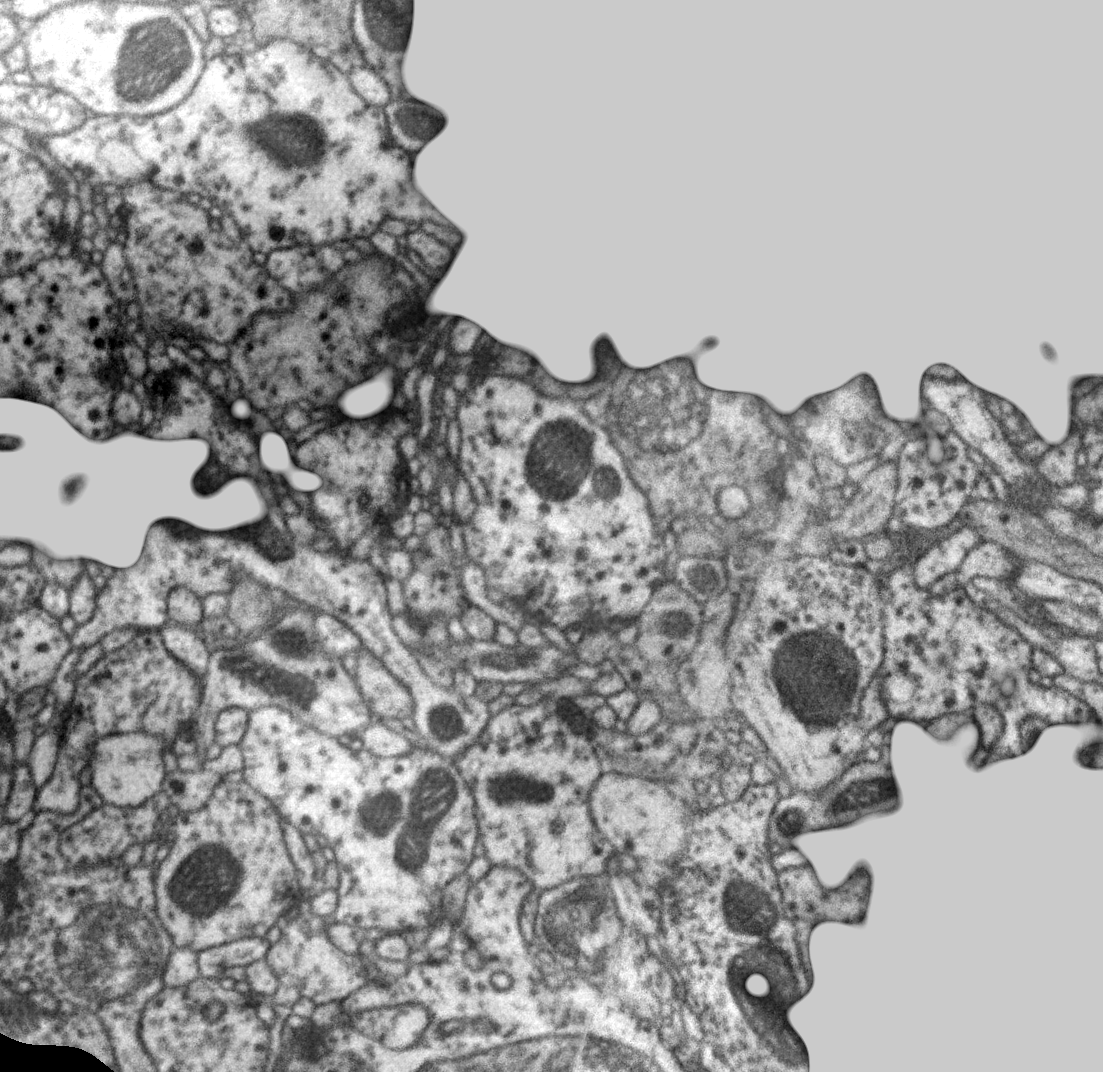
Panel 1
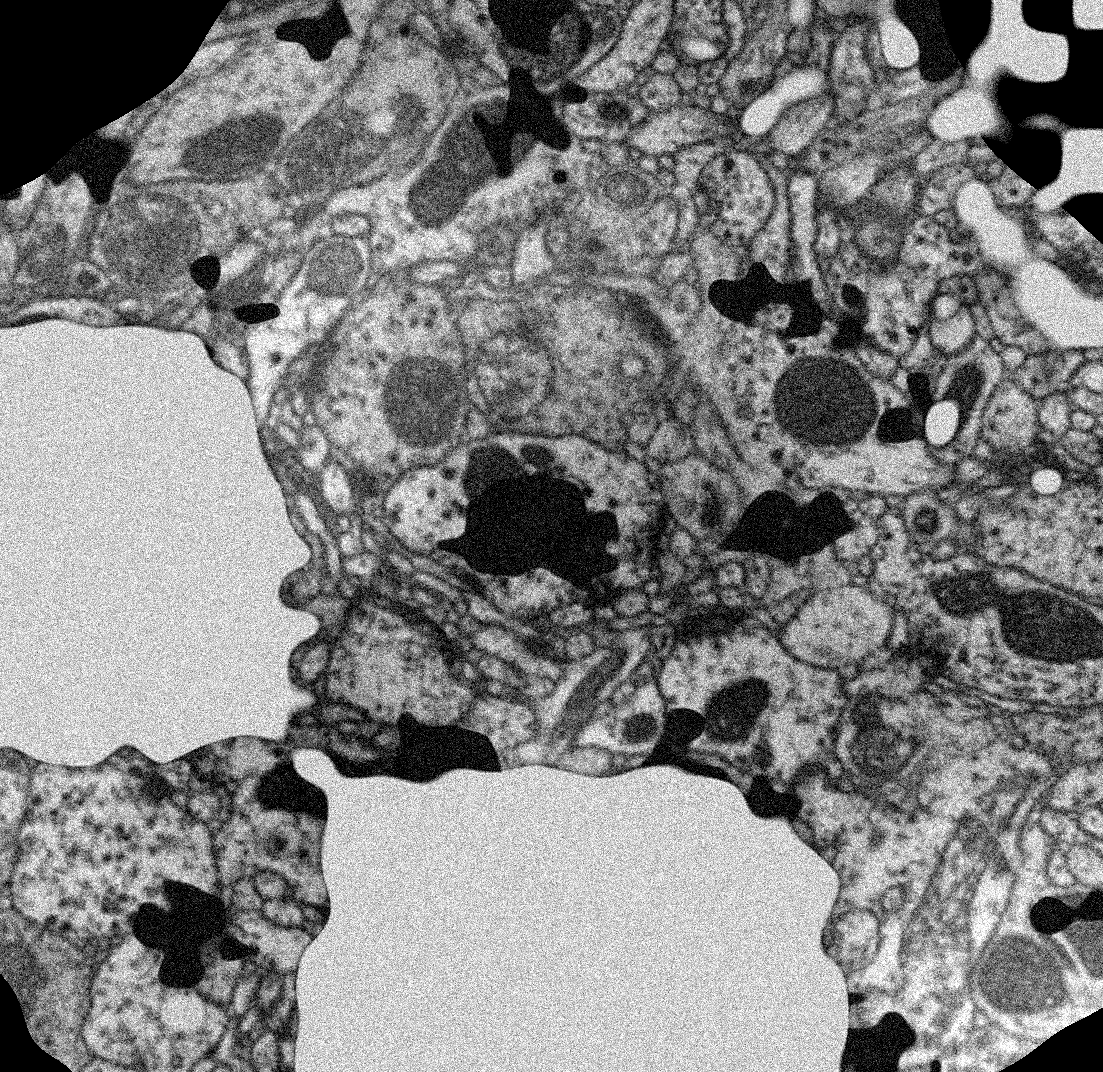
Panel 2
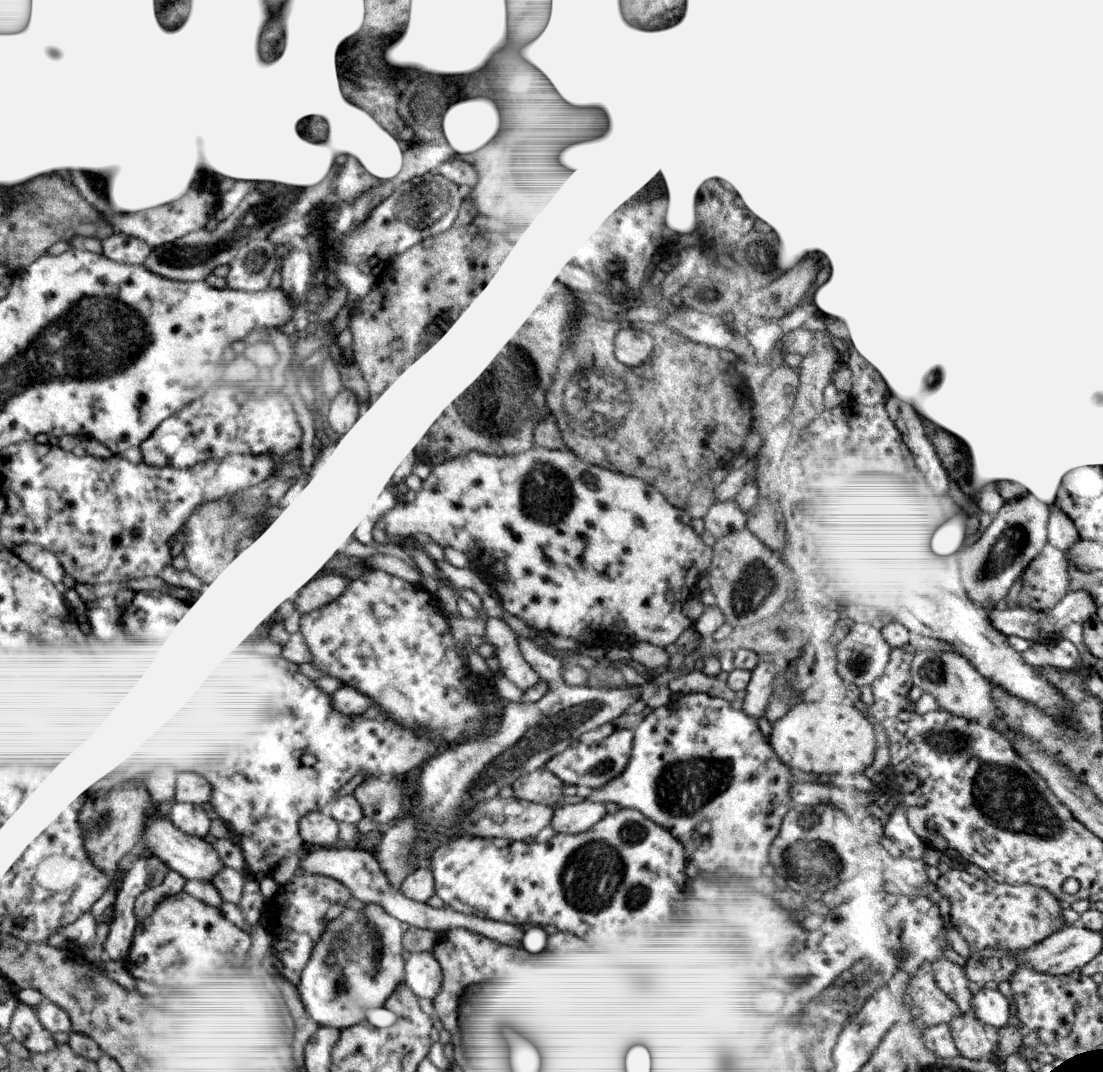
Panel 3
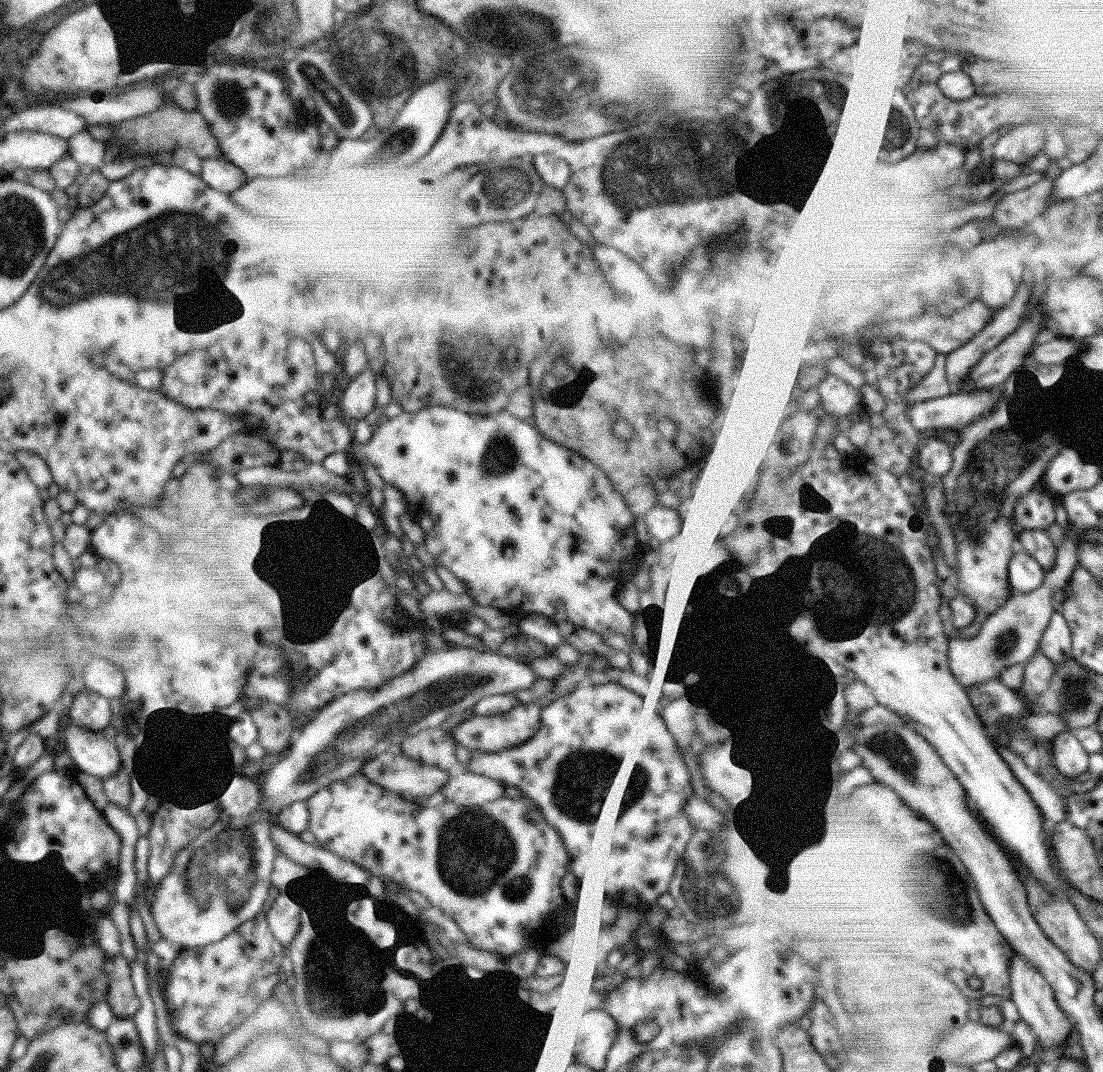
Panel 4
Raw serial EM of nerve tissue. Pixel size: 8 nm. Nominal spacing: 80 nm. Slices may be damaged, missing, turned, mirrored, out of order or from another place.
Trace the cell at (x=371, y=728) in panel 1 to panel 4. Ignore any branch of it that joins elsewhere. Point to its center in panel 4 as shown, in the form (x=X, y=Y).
(x=468, y=789)

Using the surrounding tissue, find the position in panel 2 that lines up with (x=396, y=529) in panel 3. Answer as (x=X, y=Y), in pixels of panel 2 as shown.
(x=372, y=567)

